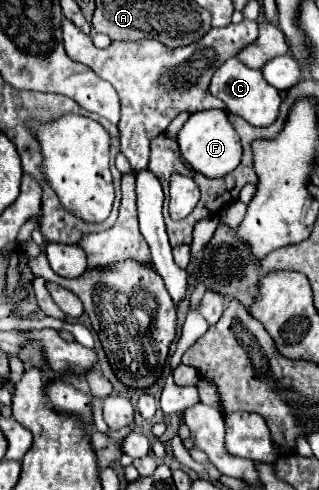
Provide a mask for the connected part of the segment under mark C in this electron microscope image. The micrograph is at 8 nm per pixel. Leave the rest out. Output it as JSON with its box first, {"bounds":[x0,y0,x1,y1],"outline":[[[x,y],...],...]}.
{"bounds":[210,58,280,126],"outline":[[[232,58],[232,60],[226,60],[226,64],[222,64],[214,76],[212,76],[212,82],[210,82],[210,92],[220,98],[230,114],[238,114],[242,116],[246,122],[250,122],[252,126],[270,126],[276,118],[278,118],[278,112],[280,112],[280,94],[276,88],[272,88],[260,70],[252,70],[252,68],[246,68],[246,64],[242,64],[238,58]]]}

